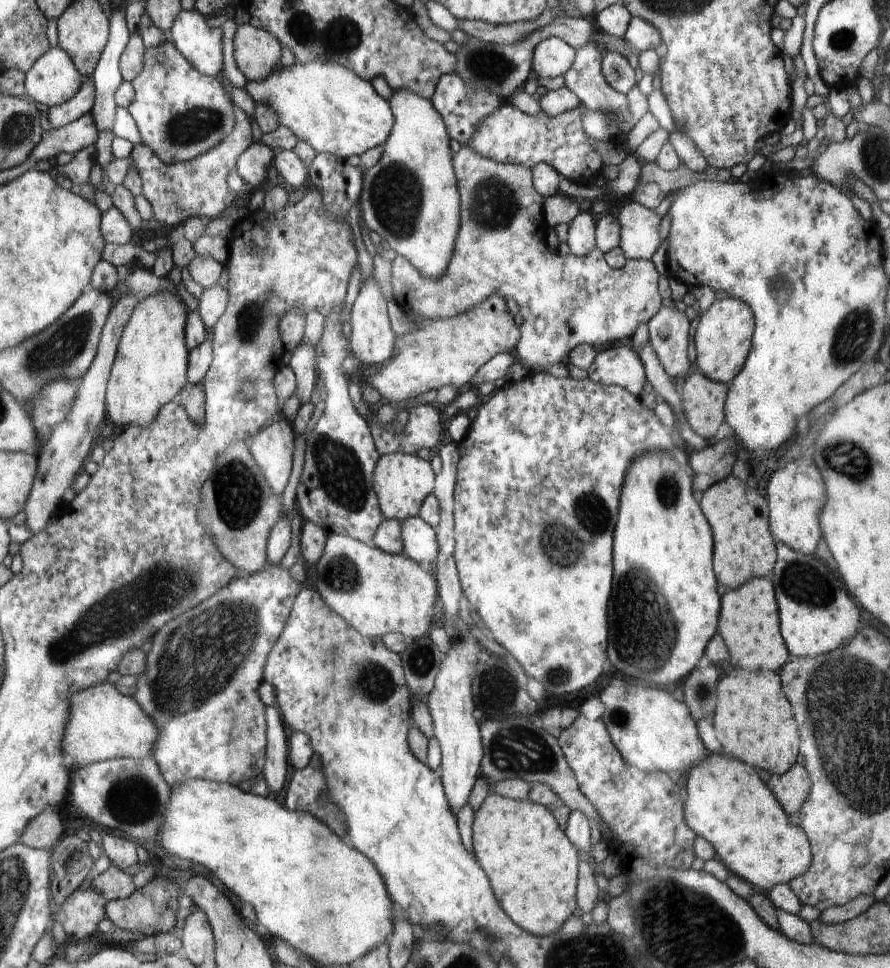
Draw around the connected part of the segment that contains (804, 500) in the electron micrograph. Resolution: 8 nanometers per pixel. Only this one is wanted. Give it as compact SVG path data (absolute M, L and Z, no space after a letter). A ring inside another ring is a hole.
M798 460L794 464L789 462L784 470L778 470L772 475L766 494L769 529L774 538L802 554L816 554L816 546L822 536L819 516L827 495L824 479L816 466L812 466L810 460Z

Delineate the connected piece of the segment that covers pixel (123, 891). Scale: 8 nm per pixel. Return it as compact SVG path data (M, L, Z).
M116 865L99 874L91 881L91 886L100 890L106 900L128 898L135 890L132 876L121 871Z

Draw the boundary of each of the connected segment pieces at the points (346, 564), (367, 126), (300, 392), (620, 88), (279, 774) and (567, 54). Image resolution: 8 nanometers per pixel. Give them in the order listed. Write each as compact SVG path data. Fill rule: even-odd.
M329 535L320 560L312 571L316 576L316 589L324 597L329 607L340 616L346 616L358 632L366 632L366 636L384 636L388 632L403 634L406 640L420 639L428 632L432 618L436 614L436 588L434 578L424 572L418 562L404 558L404 554L385 553L376 546L363 543L348 535Z
M318 59L306 64L295 62L266 79L248 81L245 90L255 104L266 105L299 140L312 146L317 153L347 158L360 156L371 148L383 145L395 123L388 106L374 88L361 76L336 61Z
M298 345L292 354L287 354L285 363L294 371L297 382L296 396L302 404L308 402L319 377L315 347Z
M604 51L601 71L606 82L620 94L626 95L637 84L634 69L627 58L614 51Z
M276 704L265 706L268 722L268 746L266 747L263 778L270 792L280 792L288 780L289 732Z
M560 37L541 40L534 49L532 73L539 77L562 76L573 66L576 49Z

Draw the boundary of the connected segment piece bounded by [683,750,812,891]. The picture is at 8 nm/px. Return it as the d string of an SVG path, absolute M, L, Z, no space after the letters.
M708 750L701 763L689 768L684 791L686 802L683 815L688 828L712 844L716 851L716 859L720 860L732 874L743 878L755 889L769 891L777 884L787 884L789 880L795 879L809 869L812 855L807 836L799 826L792 826L788 822L788 816L776 802L772 791L762 784L756 769L749 764L738 762L732 756L714 754Z

